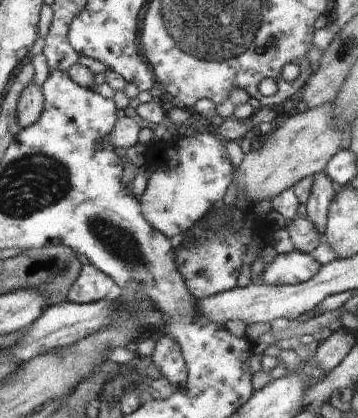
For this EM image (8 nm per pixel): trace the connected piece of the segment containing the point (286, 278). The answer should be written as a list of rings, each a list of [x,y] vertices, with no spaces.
[[[298,251],[277,254],[264,268],[259,281],[273,286],[297,285],[314,278],[321,268],[311,254]]]

